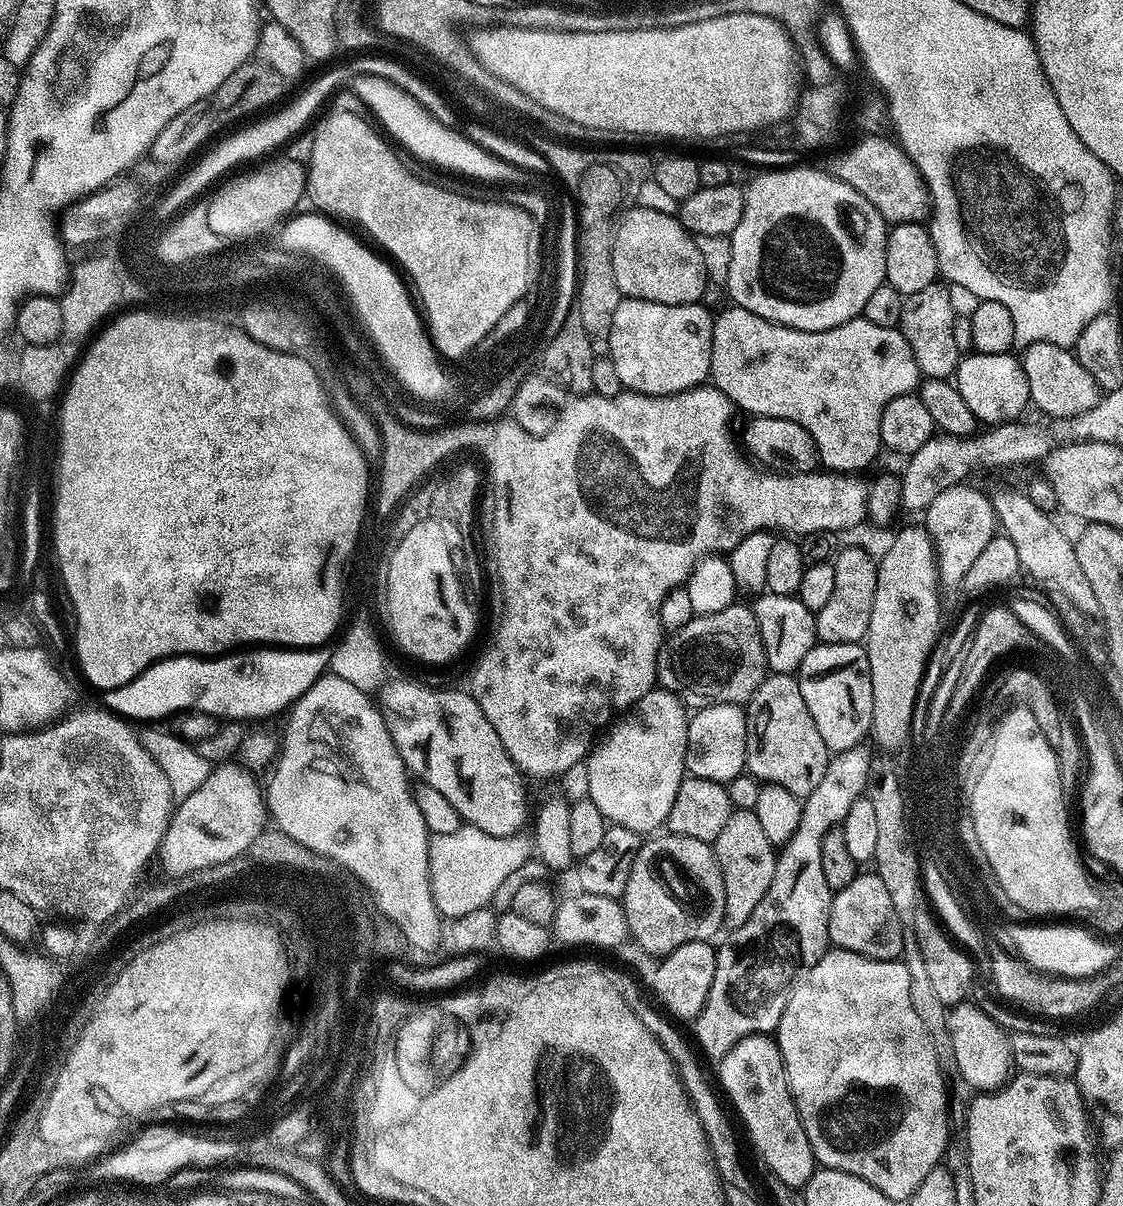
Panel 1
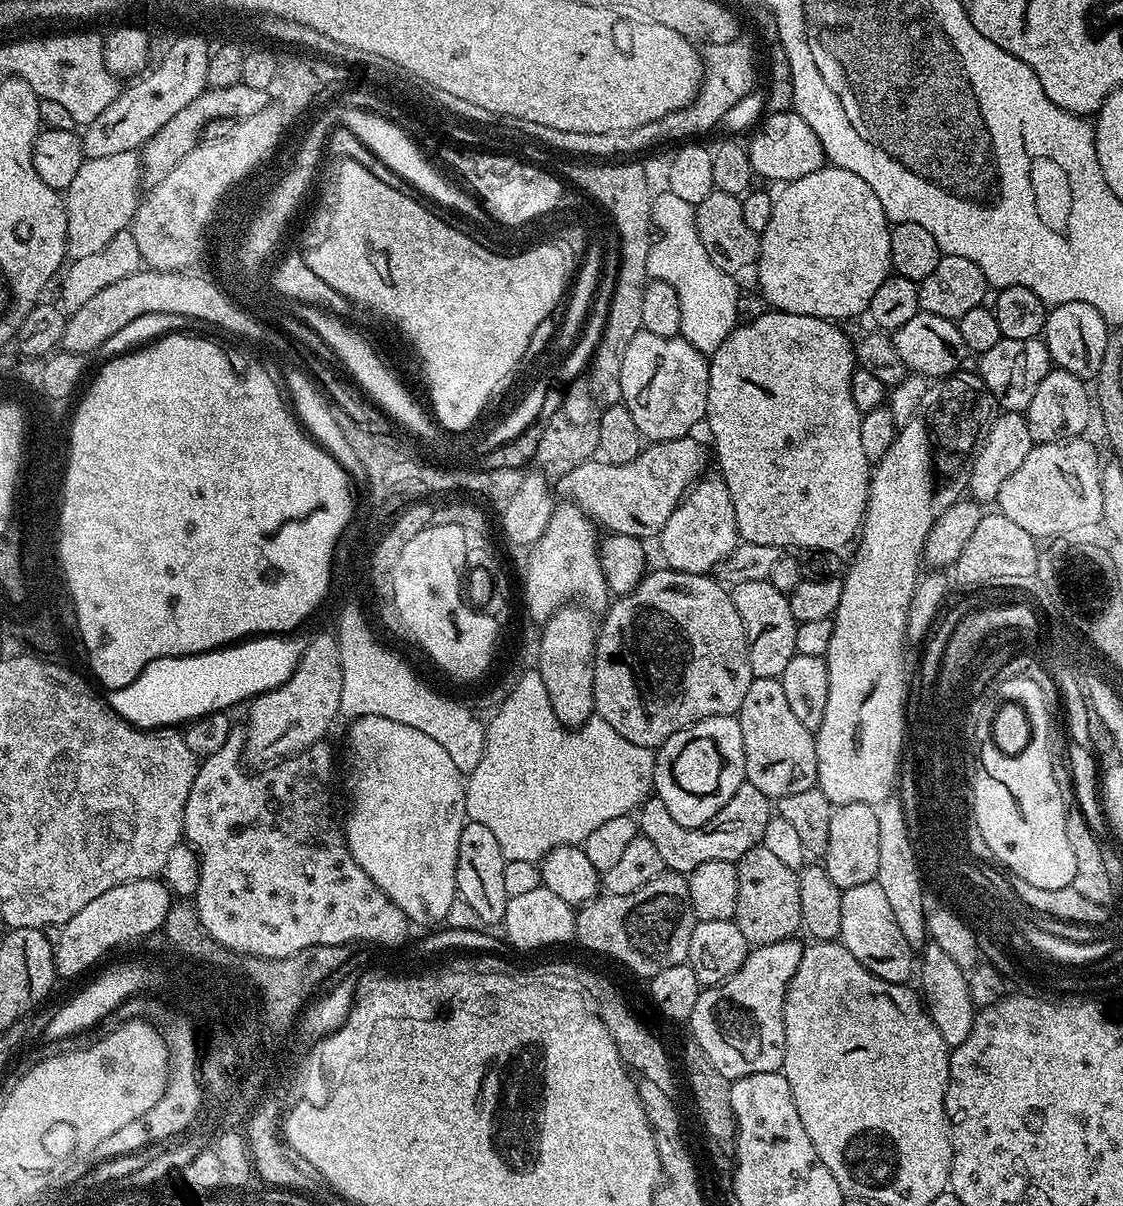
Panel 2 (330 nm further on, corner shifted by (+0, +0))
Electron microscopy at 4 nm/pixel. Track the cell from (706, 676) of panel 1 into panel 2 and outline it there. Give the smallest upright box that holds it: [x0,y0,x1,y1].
[594,566,753,749]

